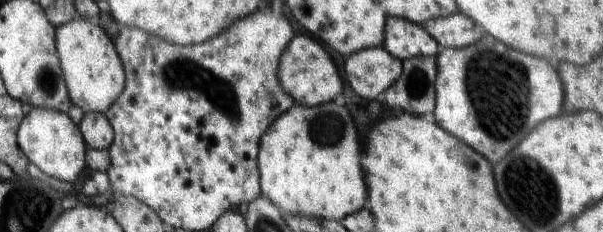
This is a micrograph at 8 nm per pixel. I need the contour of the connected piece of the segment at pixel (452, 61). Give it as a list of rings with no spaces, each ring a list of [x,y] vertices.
[[[482,35],[472,45],[456,49],[443,48],[436,55],[437,76],[435,79],[435,106],[430,119],[444,131],[451,133],[484,155],[492,165],[514,149],[524,135],[528,135],[540,121],[561,113],[562,87],[558,73],[544,59],[536,59],[524,53],[518,53],[504,43],[498,43],[490,35]]]

